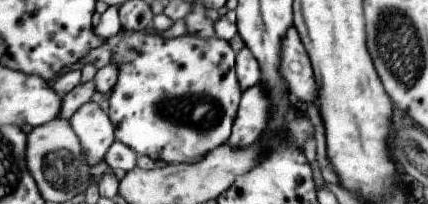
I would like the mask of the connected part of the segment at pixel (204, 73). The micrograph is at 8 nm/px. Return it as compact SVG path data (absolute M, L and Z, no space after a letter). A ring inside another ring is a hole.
M120 29L113 38L105 40L103 46L113 52L112 59L117 61L117 80L115 80L115 84L110 90L109 98L107 99L108 110L106 112L113 126L115 141L125 144L135 154L148 156L156 163L165 165L199 162L207 152L226 144L227 138L231 134L231 125L233 124L238 109L238 102L240 101L240 94L242 93L234 71L233 50L226 40L219 39L217 36L213 36L213 38L199 38L199 36L191 36L191 34L184 34L175 38L163 38L143 30L131 32L131 30Z

